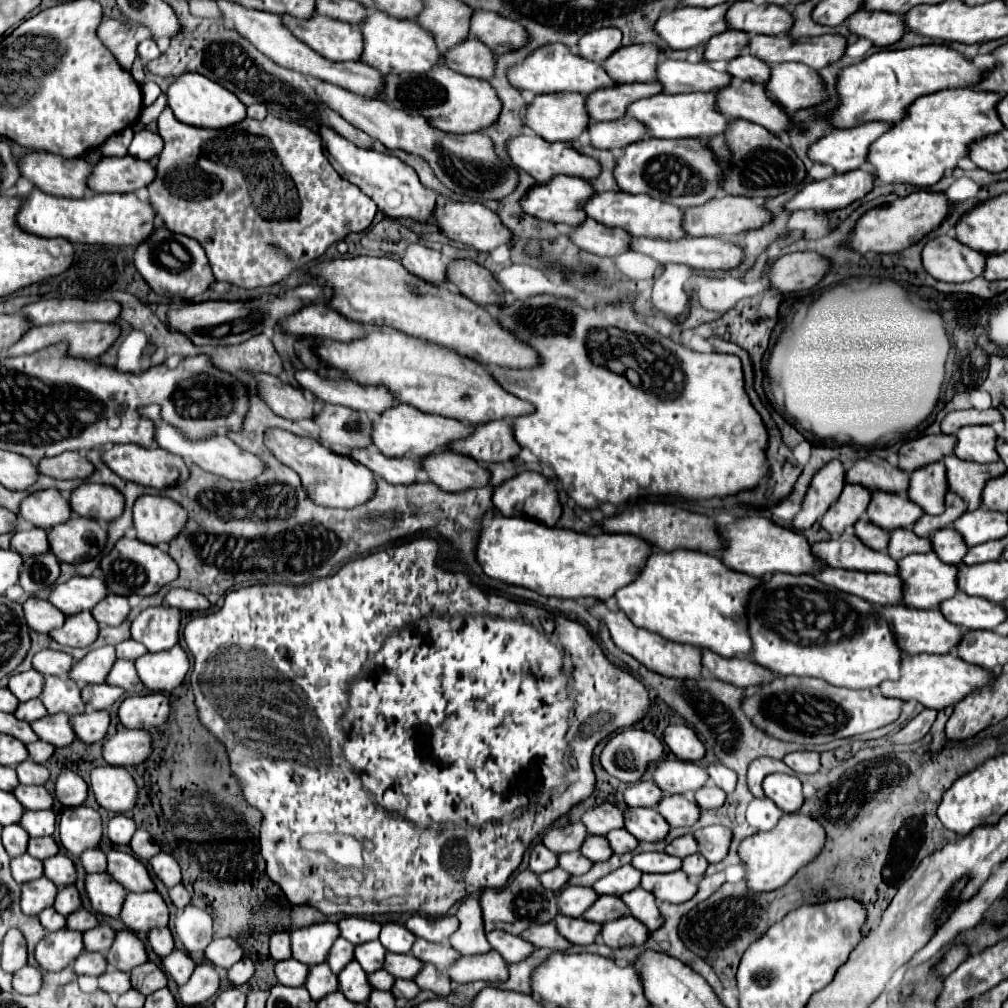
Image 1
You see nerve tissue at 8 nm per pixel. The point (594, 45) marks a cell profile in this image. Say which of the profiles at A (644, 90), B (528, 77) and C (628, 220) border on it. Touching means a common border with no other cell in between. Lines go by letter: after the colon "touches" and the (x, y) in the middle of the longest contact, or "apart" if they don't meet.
A: apart
B: touches (586, 58)
C: apart

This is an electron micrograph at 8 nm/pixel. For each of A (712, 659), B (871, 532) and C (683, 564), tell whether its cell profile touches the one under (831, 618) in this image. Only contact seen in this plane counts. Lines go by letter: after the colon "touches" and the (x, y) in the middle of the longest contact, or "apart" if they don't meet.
A: touches (760, 665)
B: apart
C: touches (746, 618)

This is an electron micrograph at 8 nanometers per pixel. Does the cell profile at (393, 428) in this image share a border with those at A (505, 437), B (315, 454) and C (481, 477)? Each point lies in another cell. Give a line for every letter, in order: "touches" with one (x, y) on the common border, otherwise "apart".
A: touches (459, 437)
B: apart
C: touches (433, 452)

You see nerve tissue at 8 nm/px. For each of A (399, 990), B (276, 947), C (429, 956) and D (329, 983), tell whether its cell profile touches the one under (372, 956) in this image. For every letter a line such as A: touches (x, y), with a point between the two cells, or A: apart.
A: apart
B: apart
C: apart
D: apart

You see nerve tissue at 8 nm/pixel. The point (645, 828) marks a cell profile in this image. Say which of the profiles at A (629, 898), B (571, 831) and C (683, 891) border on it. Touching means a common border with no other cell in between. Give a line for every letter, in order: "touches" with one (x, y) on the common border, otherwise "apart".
A: apart
B: apart
C: apart

